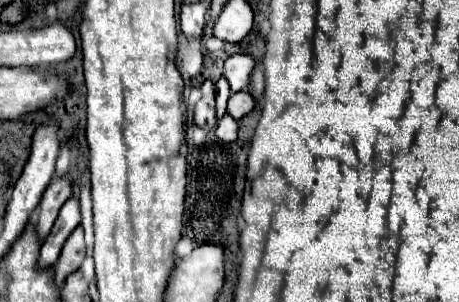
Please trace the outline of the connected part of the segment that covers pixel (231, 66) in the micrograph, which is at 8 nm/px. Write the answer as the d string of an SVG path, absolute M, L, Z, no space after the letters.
M232 55L226 59L224 77L228 79L234 93L246 89L254 65L256 65L256 59L252 55Z

